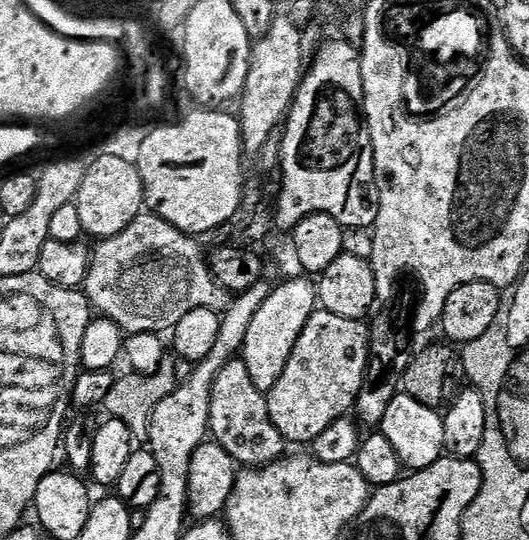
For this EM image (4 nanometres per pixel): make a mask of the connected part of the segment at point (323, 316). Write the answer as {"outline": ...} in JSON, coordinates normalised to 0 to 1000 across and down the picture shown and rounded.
{"outline":[[[599,570],[578,606],[571,606],[571,620],[563,620],[563,635],[556,635],[556,650],[548,650],[548,672],[541,672],[541,687],[533,687],[526,709],[518,709],[518,717],[503,731],[510,776],[518,776],[518,791],[526,791],[539,819],[597,817],[601,806],[616,798],[616,791],[656,774],[667,763],[696,678],[698,615],[698,604],[688,594],[647,591],[647,583],[631,583],[609,570]]]}

